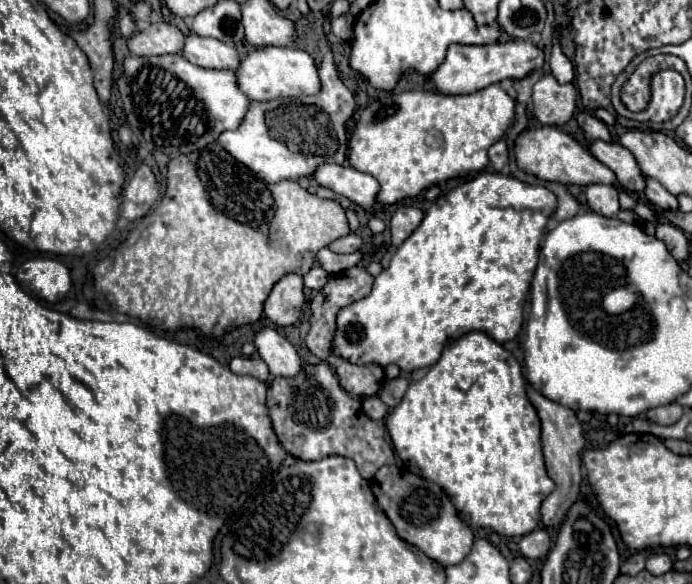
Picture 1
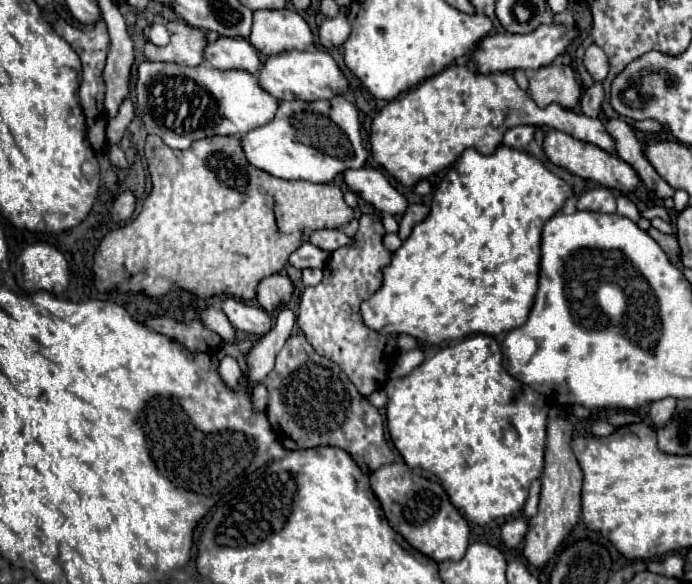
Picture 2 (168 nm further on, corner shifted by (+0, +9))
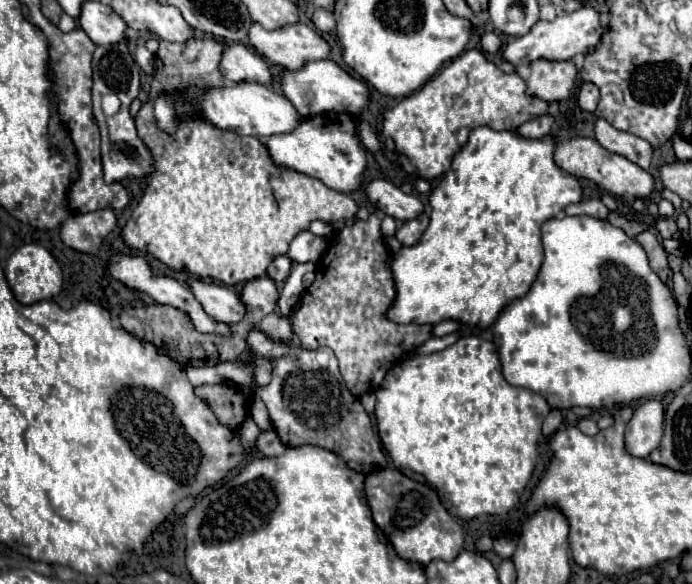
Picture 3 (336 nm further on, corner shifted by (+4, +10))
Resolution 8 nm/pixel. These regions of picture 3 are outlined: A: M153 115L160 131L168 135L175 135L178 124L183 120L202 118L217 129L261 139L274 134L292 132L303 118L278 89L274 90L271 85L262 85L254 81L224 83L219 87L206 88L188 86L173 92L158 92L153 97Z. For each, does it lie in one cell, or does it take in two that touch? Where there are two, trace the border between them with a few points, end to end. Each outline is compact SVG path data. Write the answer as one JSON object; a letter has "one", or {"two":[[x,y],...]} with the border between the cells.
{"A":"one"}

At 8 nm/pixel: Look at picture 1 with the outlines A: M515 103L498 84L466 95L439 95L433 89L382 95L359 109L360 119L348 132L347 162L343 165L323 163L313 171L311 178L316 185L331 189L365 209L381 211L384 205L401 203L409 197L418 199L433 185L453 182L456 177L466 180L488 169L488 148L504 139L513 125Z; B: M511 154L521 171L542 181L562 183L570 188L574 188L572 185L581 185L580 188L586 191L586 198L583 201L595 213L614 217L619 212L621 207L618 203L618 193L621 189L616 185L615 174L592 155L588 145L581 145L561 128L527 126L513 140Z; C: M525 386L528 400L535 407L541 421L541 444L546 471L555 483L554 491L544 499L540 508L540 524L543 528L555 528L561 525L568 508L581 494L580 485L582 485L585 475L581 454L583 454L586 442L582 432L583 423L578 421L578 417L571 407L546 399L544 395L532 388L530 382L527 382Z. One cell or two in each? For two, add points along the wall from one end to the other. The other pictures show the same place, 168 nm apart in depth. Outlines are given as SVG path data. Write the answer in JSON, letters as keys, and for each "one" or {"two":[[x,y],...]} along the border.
{"A":{"two":[[347,161],[353,168],[367,172],[375,179],[379,185],[376,200],[381,206]]},"B":{"two":[[615,184],[592,182],[583,188]]},"C":"one"}

